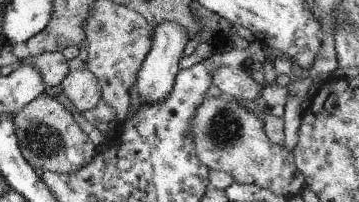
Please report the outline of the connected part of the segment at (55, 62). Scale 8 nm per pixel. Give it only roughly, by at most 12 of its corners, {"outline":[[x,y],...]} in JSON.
{"outline":[[60,52],[22,58],[33,65],[48,88],[60,87],[68,60]]}

